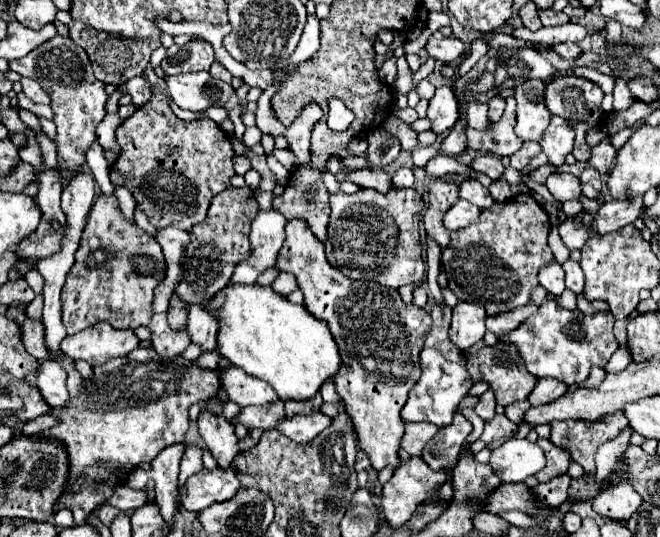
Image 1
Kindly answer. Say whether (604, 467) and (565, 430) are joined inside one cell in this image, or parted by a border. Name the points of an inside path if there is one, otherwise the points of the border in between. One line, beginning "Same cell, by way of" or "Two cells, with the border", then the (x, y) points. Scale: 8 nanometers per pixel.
Two cells, with the border (594, 475), (597, 471), (595, 456), (598, 447), (610, 441), (615, 441), (616, 437), (619, 437), (622, 431), (629, 426)

